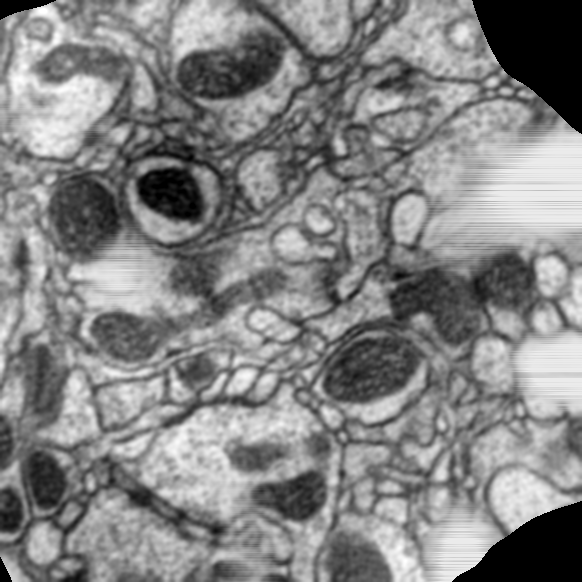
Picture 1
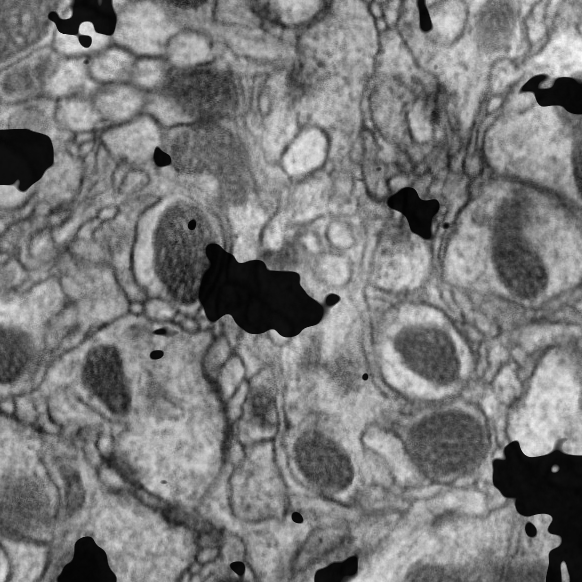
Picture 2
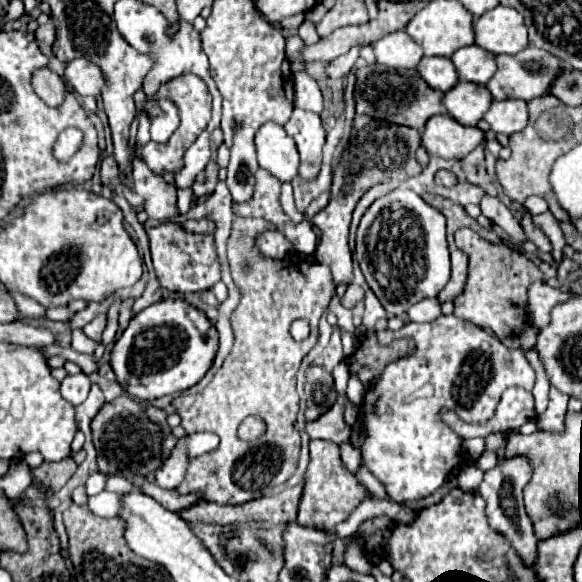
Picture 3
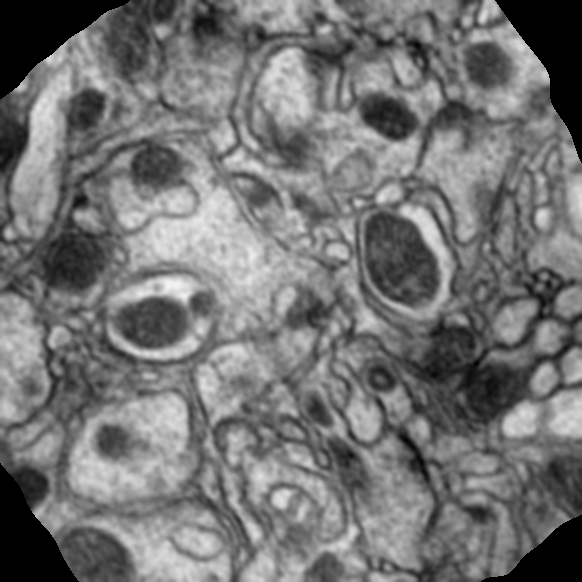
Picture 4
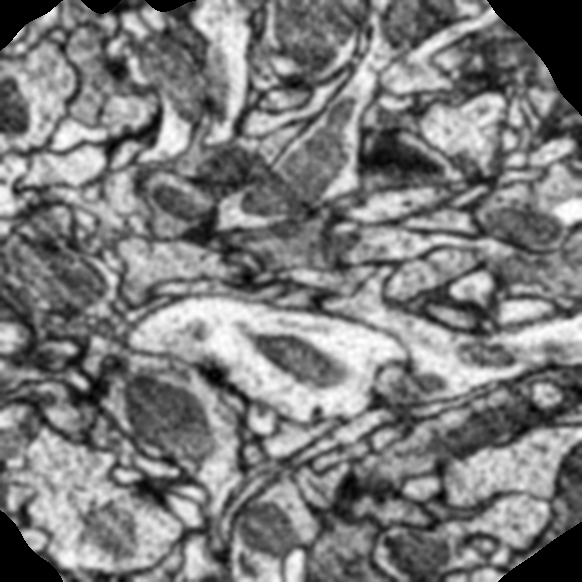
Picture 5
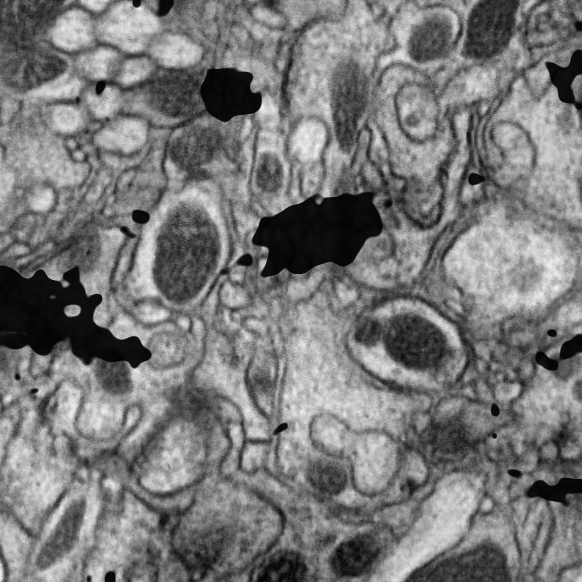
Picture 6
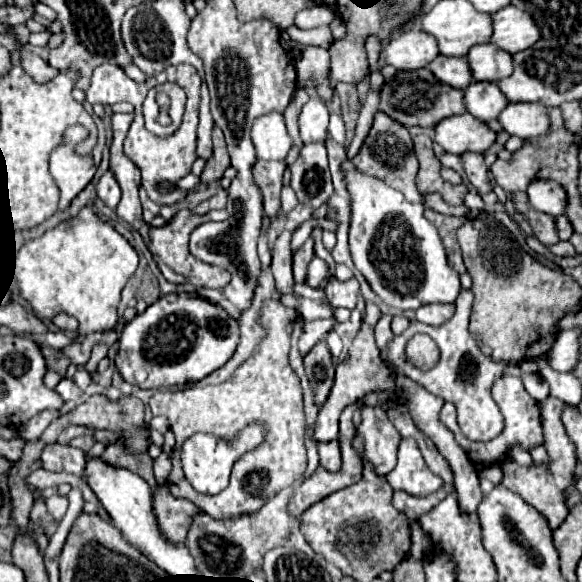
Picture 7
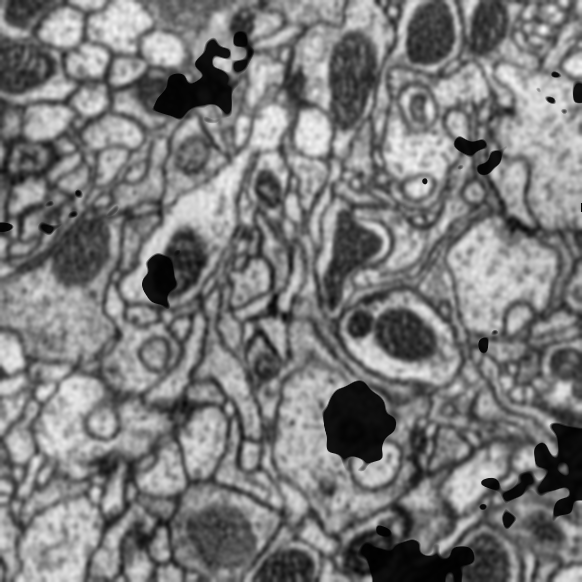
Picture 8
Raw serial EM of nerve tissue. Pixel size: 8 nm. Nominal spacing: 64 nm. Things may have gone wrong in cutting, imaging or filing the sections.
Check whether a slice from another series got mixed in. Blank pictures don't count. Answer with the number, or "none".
5

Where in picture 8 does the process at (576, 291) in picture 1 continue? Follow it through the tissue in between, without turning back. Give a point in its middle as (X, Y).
(125, 21)

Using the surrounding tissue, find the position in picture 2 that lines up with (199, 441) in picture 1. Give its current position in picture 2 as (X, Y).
(196, 438)

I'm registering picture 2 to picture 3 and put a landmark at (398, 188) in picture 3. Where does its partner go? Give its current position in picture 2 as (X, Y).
(183, 188)

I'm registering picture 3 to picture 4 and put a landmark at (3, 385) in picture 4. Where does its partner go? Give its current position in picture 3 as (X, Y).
(2, 385)

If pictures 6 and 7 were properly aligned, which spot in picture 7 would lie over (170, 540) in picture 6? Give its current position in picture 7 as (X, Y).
(411, 540)

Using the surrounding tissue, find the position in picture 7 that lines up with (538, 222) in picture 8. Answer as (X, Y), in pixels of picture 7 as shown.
(43, 222)

